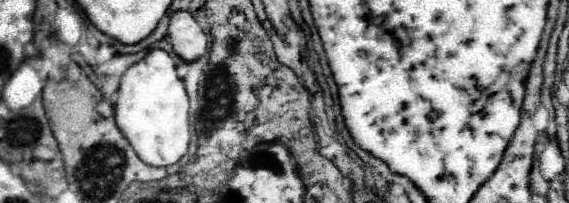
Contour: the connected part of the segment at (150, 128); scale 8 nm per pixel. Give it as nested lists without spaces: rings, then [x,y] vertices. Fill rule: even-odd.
[[[153,49],[139,63],[131,65],[117,91],[115,121],[131,147],[147,165],[167,167],[177,163],[189,147],[189,99],[183,81],[175,73],[175,63],[169,53]]]

